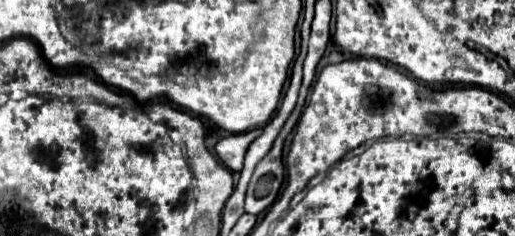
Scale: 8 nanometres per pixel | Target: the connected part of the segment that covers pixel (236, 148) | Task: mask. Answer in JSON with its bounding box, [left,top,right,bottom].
[215,129,263,171]

